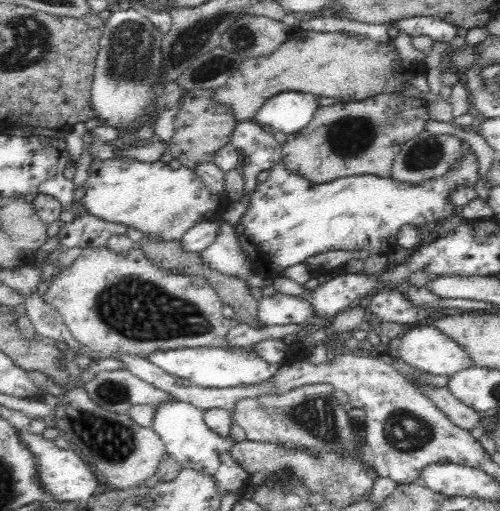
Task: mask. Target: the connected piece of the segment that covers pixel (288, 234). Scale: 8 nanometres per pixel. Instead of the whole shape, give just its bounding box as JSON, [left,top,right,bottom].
[235,150,479,279]

